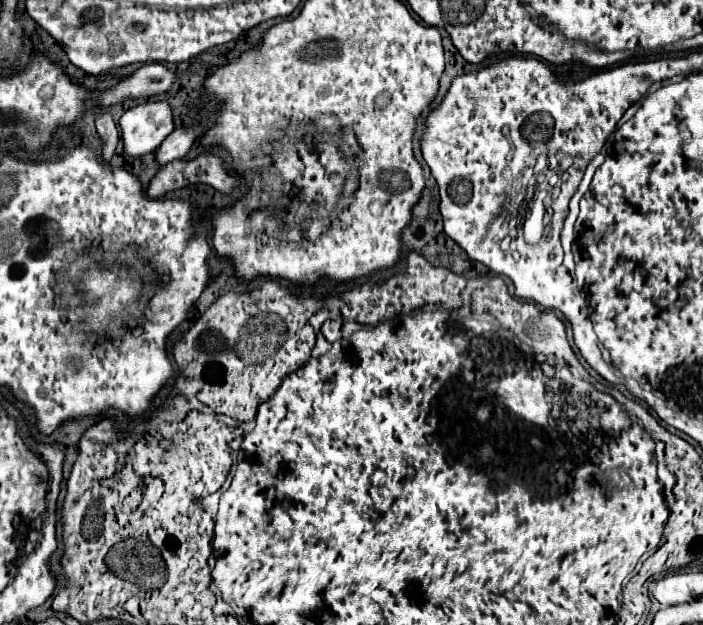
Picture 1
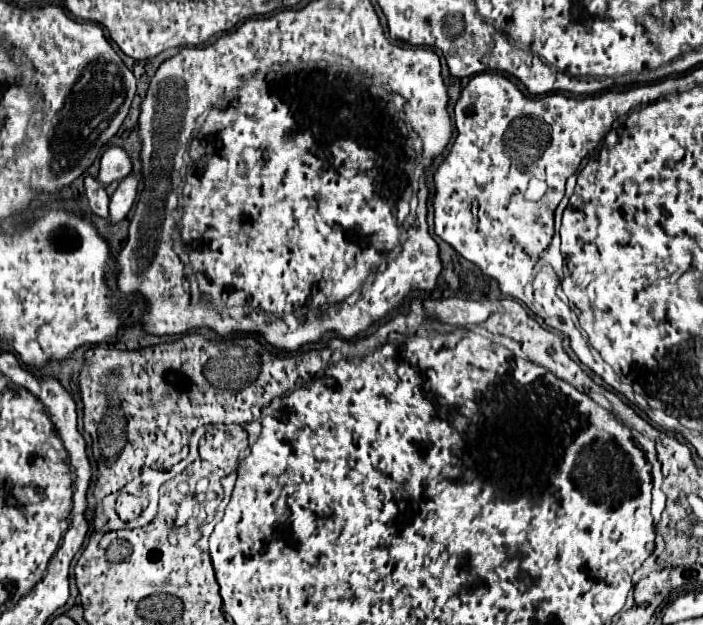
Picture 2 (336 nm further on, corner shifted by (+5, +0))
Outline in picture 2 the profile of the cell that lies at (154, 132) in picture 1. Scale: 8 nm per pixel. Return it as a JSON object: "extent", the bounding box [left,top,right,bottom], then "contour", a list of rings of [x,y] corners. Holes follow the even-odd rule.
{"extent":[98,146,132,184],"contour":[[[108,146],[106,152],[100,158],[100,174],[98,180],[102,184],[120,182],[126,174],[132,172],[132,160],[130,154],[122,146]]]}

